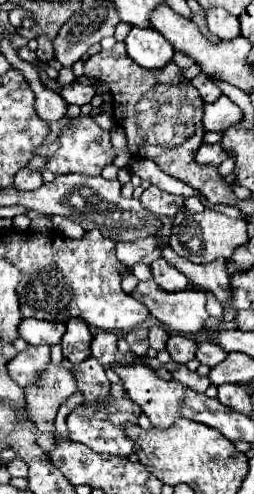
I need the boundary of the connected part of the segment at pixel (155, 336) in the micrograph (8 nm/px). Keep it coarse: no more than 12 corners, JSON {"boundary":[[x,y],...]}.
{"boundary":[[161,326],[149,328],[151,348],[165,348],[169,332]]}

